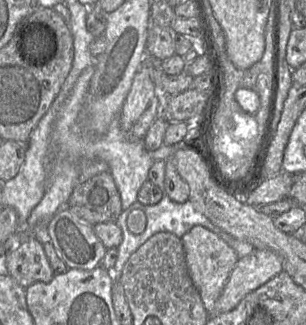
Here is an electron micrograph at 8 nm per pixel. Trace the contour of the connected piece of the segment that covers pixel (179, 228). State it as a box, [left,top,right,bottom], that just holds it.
[106,194,221,282]

